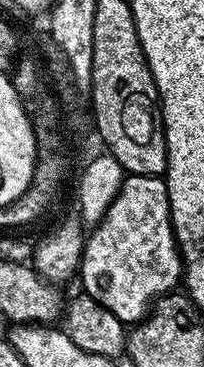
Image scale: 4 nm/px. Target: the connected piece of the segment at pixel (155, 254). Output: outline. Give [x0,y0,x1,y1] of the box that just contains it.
[79,174,183,325]

